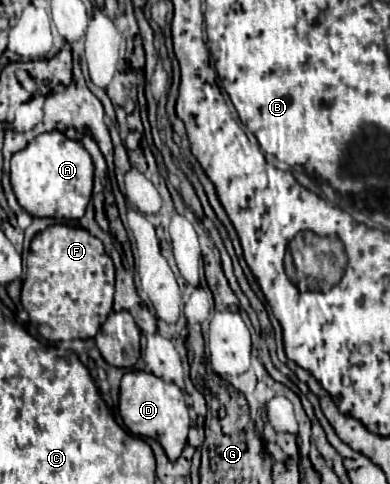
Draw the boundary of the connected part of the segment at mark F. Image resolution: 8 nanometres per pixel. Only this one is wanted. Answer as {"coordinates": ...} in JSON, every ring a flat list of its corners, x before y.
{"coordinates":[[52,224,34,236,30,244,30,254,26,258,26,266,28,272,22,284,21,304,28,312,30,322,36,326,38,334,50,342,94,338,98,328,106,322,108,314,112,312,114,296,114,264,110,256,104,252,102,242,84,228]]}

